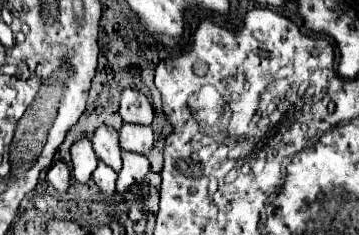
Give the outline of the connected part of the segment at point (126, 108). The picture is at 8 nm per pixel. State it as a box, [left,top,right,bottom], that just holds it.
[119,88,153,126]

